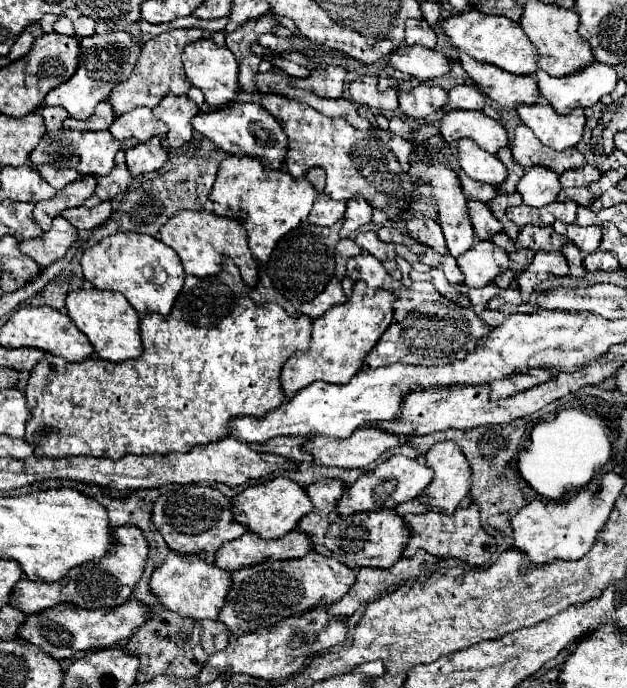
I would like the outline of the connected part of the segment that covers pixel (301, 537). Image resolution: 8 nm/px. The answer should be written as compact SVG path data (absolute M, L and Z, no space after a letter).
M297 528L277 540L263 540L261 536L255 536L255 532L245 532L241 538L227 542L223 548L219 548L219 558L215 560L215 566L235 572L263 560L301 558L311 552L311 546L311 538Z

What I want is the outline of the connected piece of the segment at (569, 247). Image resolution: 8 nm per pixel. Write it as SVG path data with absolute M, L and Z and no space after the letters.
M565 244L563 248L561 248L561 252L563 252L563 256L567 258L567 262L569 262L569 274L571 276L585 276L587 274L587 270L585 270L585 266L583 266L583 258L585 258L585 252L583 250L579 250L575 244Z

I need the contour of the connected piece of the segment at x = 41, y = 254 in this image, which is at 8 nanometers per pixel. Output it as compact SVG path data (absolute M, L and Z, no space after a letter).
M57 216L49 232L45 232L39 238L21 242L19 250L25 256L31 256L41 268L45 268L55 260L59 260L75 240L77 240L77 228L71 226L65 218Z

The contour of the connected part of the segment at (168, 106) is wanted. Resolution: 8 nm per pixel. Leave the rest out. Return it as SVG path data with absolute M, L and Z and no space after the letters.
M167 94L155 108L153 114L161 122L167 124L169 132L163 138L163 148L179 148L187 140L191 140L193 128L191 128L191 118L199 112L197 104L189 100L187 96L175 96Z

